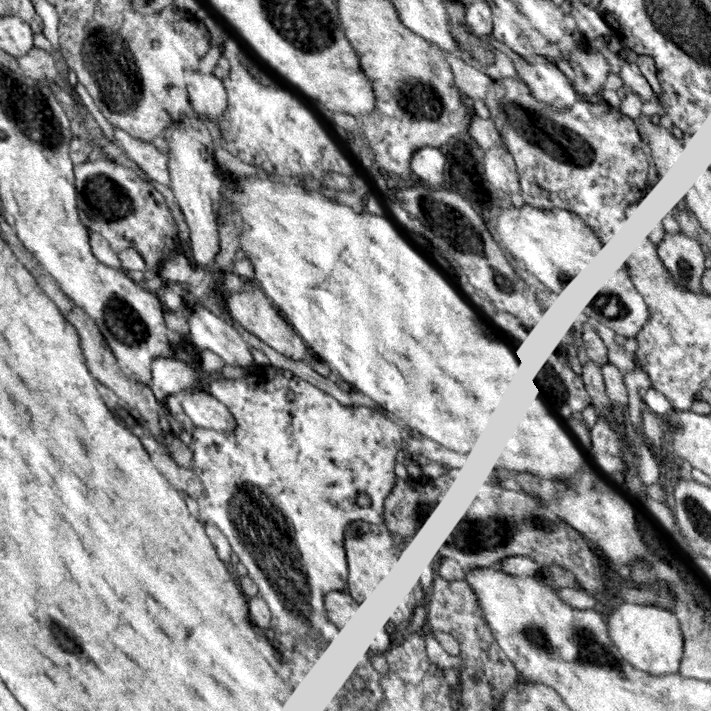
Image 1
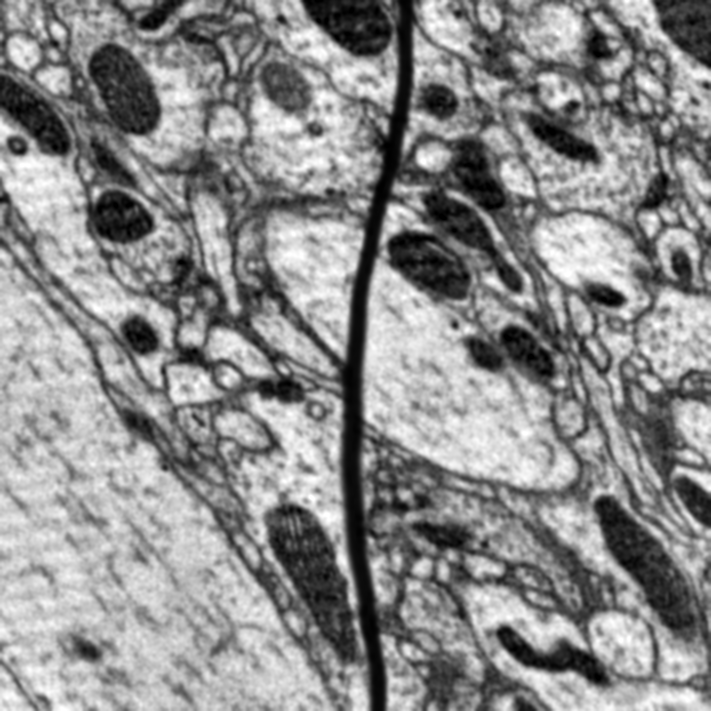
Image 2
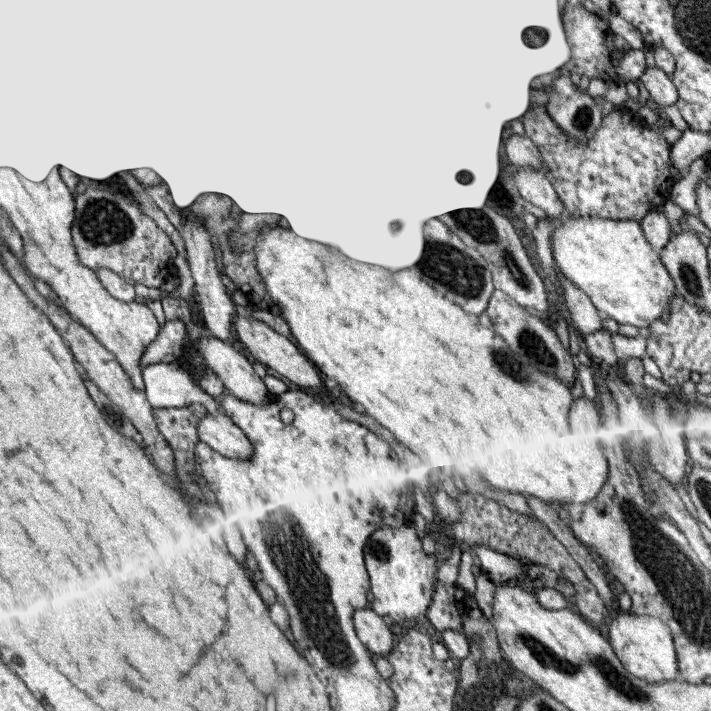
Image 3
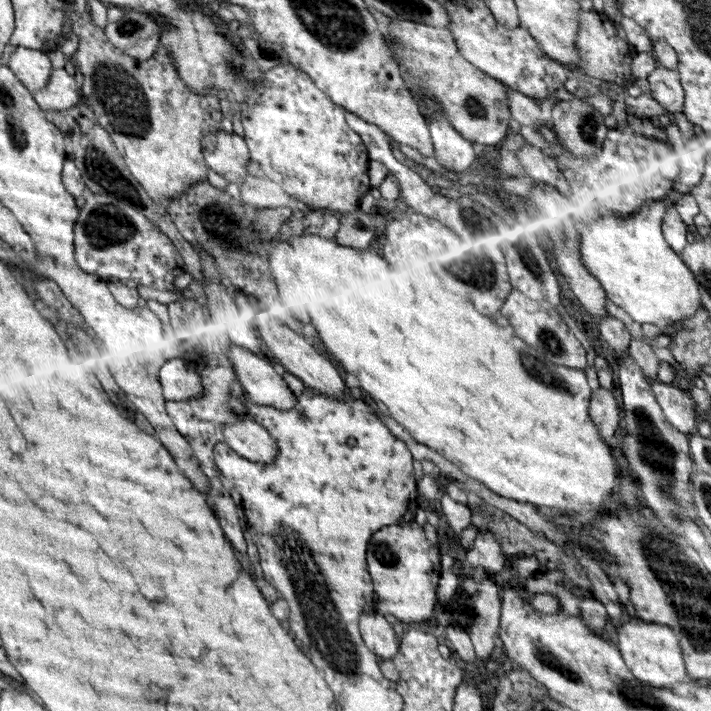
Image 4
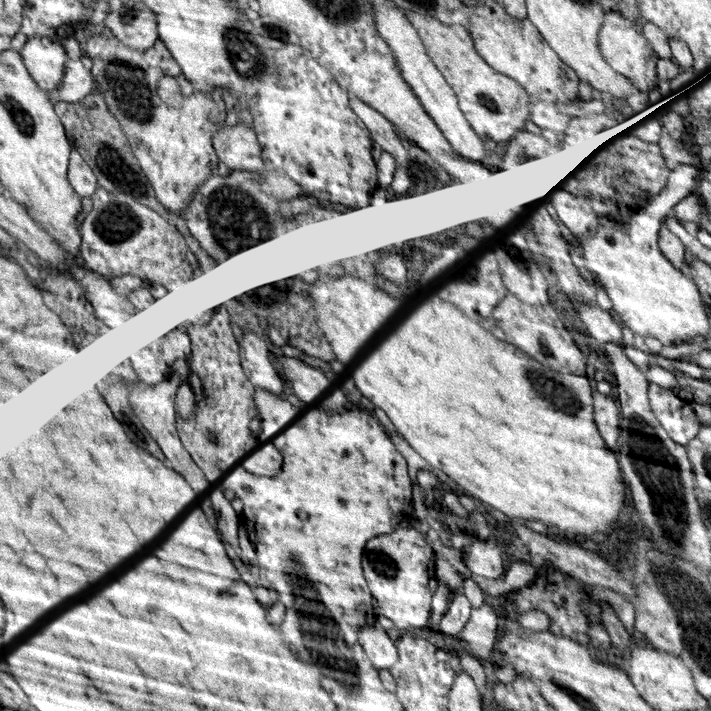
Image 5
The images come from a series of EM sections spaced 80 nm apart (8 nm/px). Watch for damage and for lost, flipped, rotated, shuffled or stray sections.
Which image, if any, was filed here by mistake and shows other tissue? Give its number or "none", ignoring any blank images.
none

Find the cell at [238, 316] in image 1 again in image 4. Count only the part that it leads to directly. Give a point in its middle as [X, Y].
[299, 358]

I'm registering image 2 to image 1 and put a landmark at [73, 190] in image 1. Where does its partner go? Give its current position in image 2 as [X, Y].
[84, 204]

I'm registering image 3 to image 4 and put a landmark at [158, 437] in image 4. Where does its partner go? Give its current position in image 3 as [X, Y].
[145, 441]

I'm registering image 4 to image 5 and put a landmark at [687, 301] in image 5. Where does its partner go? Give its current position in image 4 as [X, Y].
[691, 291]

